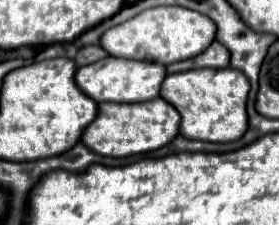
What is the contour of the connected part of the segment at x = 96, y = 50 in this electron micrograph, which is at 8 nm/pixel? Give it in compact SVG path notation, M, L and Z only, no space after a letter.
M86 45L86 47L78 49L78 53L74 57L74 63L76 63L76 67L82 67L82 65L90 65L98 59L104 59L106 55L108 53L100 45Z

